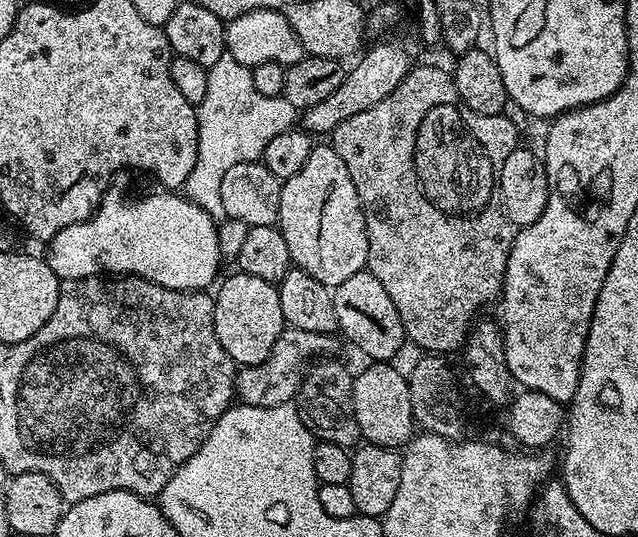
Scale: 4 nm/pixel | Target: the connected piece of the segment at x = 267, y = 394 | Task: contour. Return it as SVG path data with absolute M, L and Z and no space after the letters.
M284 326L269 357L261 365L239 367L237 371L237 399L254 407L276 407L291 403L312 361L336 354L340 340L335 335L305 333L305 329Z

